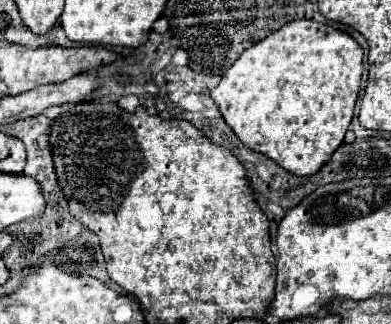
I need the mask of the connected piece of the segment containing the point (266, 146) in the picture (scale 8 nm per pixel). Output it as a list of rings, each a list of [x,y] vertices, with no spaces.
[[[292,20],[292,22],[284,24],[282,28],[278,28],[276,32],[272,32],[270,36],[266,36],[262,42],[258,42],[252,48],[248,48],[246,52],[242,52],[242,56],[232,64],[230,70],[226,70],[220,84],[210,92],[210,96],[218,104],[226,124],[234,130],[234,134],[248,148],[252,148],[256,152],[262,152],[264,156],[272,158],[274,162],[278,162],[290,174],[312,176],[332,156],[332,152],[344,142],[344,134],[348,132],[348,126],[350,126],[350,120],[352,120],[352,114],[354,114],[354,104],[356,104],[356,98],[358,98],[358,92],[360,92],[360,78],[362,78],[362,46],[350,34],[346,34],[342,30],[336,30],[328,24],[314,22],[314,20]]]

